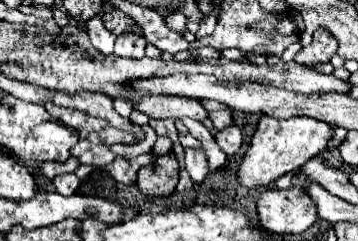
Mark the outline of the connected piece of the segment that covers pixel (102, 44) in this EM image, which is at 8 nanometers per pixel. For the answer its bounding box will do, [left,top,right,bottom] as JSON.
[87,17,115,55]

